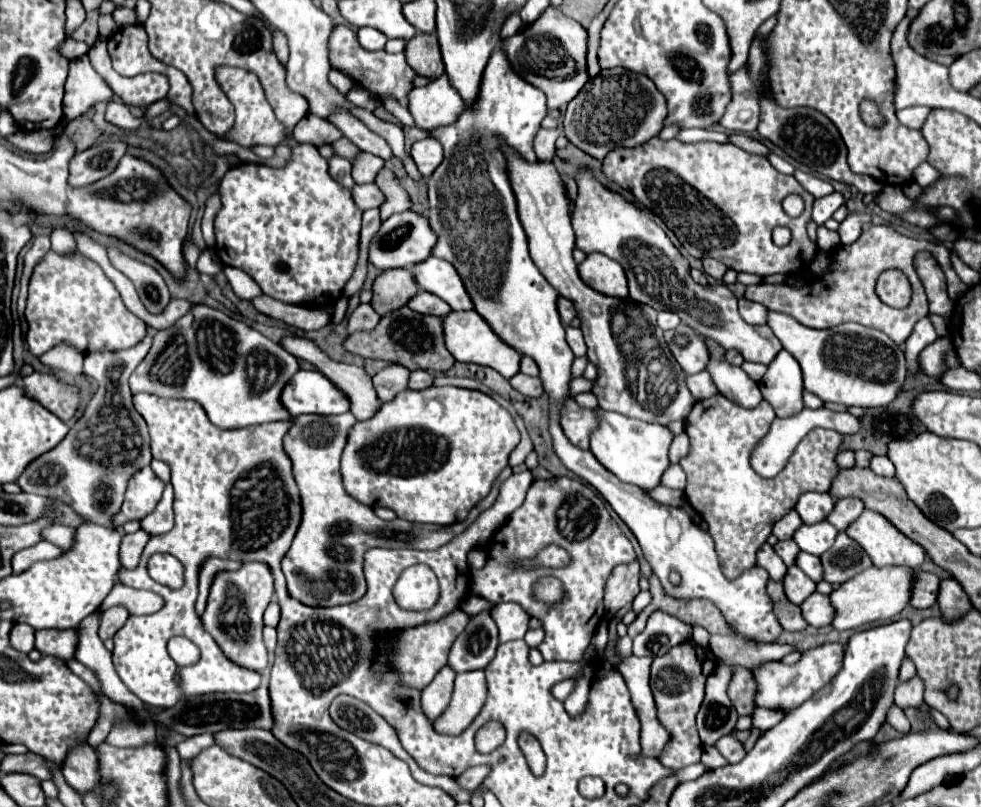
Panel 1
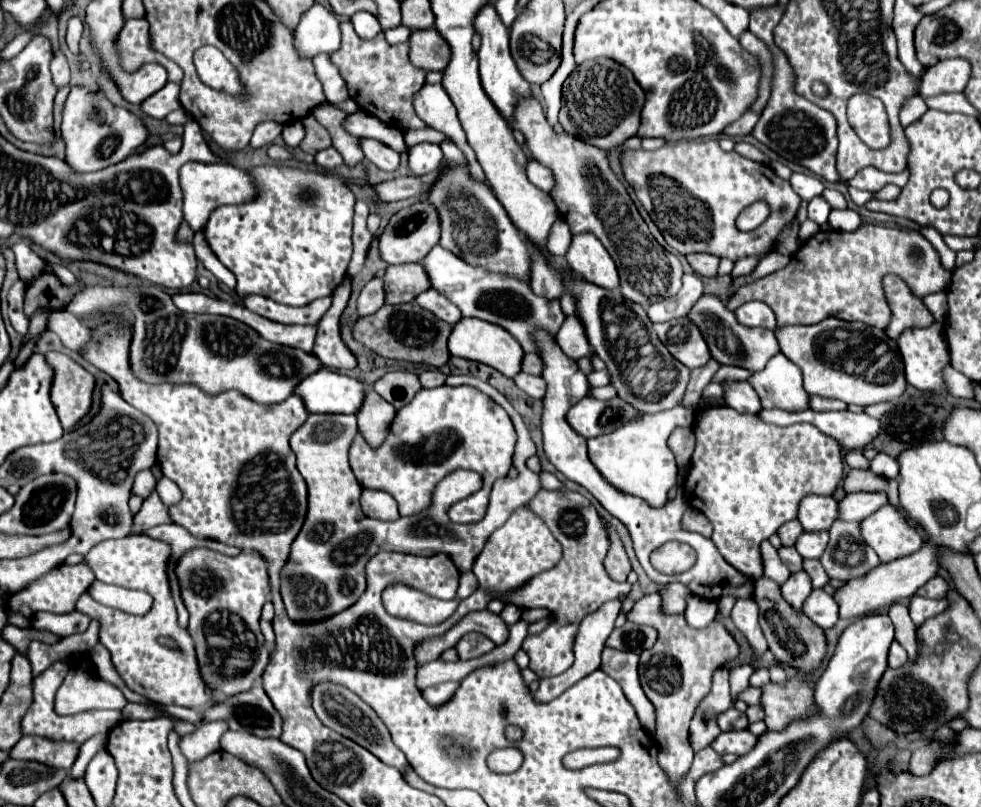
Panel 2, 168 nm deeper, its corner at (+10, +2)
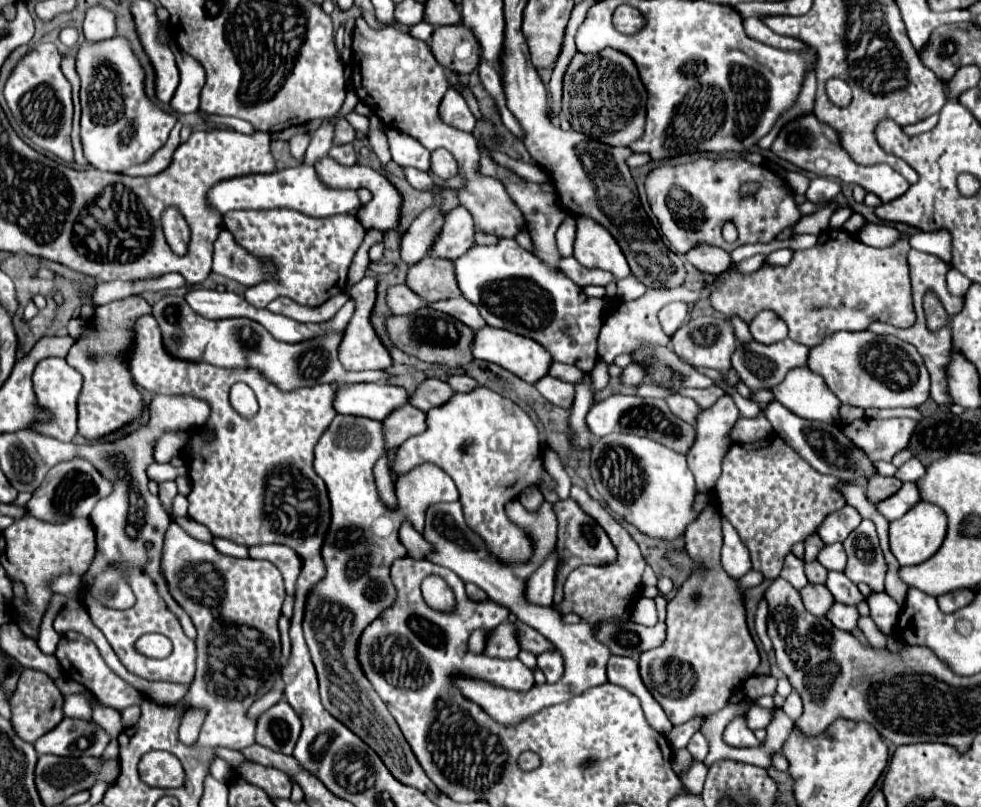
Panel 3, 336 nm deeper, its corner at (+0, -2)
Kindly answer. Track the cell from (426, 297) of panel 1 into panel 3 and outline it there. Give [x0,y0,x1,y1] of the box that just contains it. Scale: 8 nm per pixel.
[432,296,486,330]

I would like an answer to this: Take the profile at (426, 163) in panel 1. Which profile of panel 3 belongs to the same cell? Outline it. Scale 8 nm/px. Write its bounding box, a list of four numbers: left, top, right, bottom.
[432,150,458,178]

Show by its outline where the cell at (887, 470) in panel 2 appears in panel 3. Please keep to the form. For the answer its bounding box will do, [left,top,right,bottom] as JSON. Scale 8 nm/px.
[896,458,926,482]

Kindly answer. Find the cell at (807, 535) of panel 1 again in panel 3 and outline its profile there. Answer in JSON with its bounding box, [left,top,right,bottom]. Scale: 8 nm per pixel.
[818,544,846,572]

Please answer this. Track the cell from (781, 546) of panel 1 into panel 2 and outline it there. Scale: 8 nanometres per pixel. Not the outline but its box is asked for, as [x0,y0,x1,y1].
[778,546,802,572]

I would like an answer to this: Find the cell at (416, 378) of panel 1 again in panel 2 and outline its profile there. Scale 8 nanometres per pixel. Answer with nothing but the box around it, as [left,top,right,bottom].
[418,370,446,388]

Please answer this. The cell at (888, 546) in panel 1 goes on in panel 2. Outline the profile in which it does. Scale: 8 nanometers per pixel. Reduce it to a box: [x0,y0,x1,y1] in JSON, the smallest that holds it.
[860,504,924,562]

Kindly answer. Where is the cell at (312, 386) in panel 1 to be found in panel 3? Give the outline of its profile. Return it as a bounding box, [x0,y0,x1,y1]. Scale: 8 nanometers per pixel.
[334,384,410,420]

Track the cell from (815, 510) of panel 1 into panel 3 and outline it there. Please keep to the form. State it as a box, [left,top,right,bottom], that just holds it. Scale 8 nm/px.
[818,506,860,544]

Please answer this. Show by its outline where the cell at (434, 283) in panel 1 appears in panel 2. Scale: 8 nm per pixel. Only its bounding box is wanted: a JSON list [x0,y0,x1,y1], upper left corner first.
[422,246,566,352]

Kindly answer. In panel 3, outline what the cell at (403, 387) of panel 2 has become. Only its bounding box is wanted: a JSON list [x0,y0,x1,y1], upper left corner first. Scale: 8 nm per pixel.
[410,378,456,412]

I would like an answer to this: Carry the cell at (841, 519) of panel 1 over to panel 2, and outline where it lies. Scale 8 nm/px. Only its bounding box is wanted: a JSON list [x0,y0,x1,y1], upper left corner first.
[838,492,886,522]

